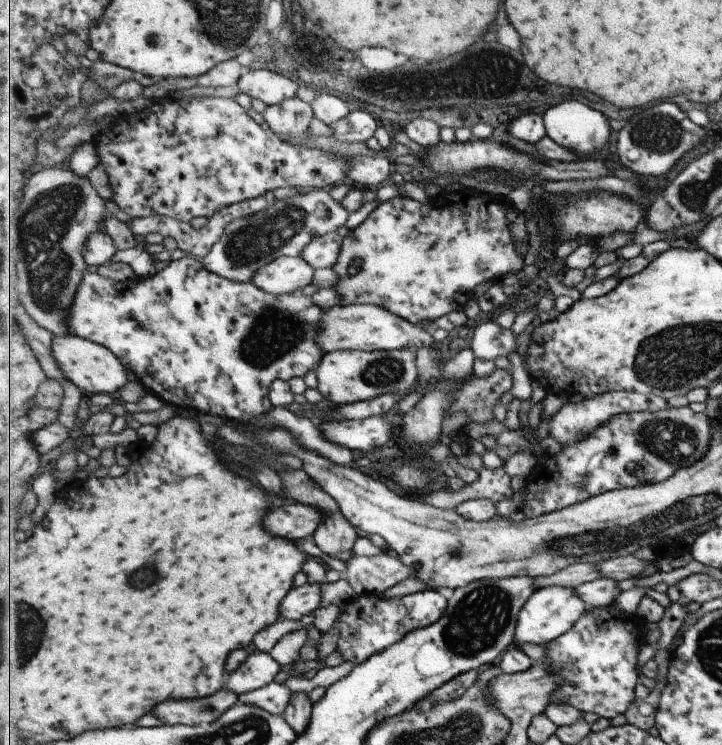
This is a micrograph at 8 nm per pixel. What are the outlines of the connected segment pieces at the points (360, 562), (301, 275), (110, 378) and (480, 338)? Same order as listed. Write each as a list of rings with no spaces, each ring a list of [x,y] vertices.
[[[388,550],[379,556],[359,556],[354,553],[346,561],[344,575],[359,595],[381,595],[395,584],[413,577],[414,572],[411,566],[403,564]]]
[[[281,255],[253,276],[253,284],[271,294],[296,293],[313,283],[316,270],[302,256]]]
[[[75,333],[54,336],[53,356],[57,358],[65,376],[85,392],[115,394],[117,390],[123,390],[129,384],[129,372],[125,370],[126,365],[122,363],[122,360],[119,360],[118,356],[115,356],[114,352],[111,352],[110,348]]]
[[[493,321],[482,322],[473,331],[470,348],[476,359],[494,360],[515,351],[515,340],[517,336],[510,329]]]

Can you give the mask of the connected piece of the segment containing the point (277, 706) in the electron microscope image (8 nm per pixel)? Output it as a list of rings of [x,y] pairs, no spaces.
[[[274,682],[269,686],[240,694],[240,701],[243,704],[259,706],[274,715],[283,715],[289,702],[293,698],[293,691],[284,683]]]

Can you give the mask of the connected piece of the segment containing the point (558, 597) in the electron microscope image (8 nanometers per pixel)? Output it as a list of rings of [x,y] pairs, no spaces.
[[[549,586],[537,589],[537,592],[525,603],[517,620],[517,630],[515,630],[515,645],[525,643],[546,645],[553,640],[557,640],[563,634],[567,634],[573,624],[587,612],[589,605],[577,592],[573,586]]]

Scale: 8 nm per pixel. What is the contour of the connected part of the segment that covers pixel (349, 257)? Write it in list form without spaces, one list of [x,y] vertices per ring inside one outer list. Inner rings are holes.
[[[467,187],[455,192],[443,192],[431,199],[427,206],[409,197],[396,197],[381,203],[359,226],[344,232],[339,262],[333,266],[339,274],[339,282],[333,288],[341,298],[338,305],[380,306],[414,325],[461,310],[465,300],[472,298],[475,286],[489,280],[495,283],[511,272],[521,271],[528,263],[513,244],[511,222],[507,218],[507,208],[513,206],[510,195],[478,193]],[[355,260],[359,260],[361,265],[358,272],[351,275],[349,266]]]

